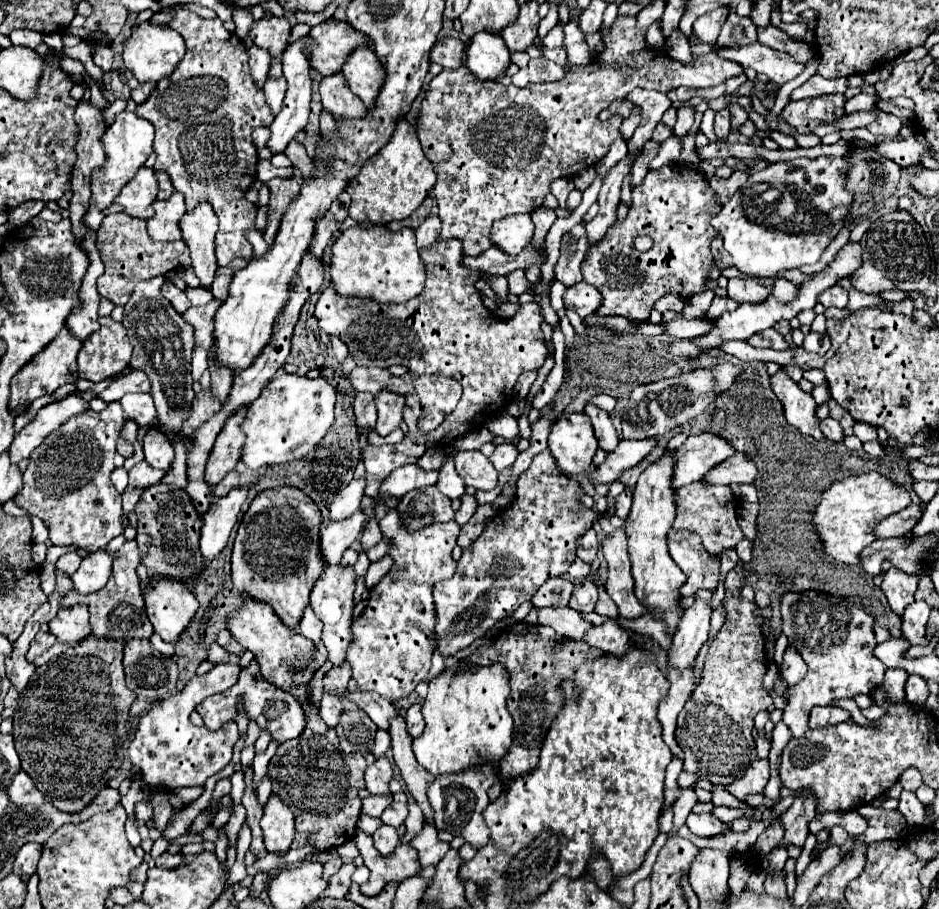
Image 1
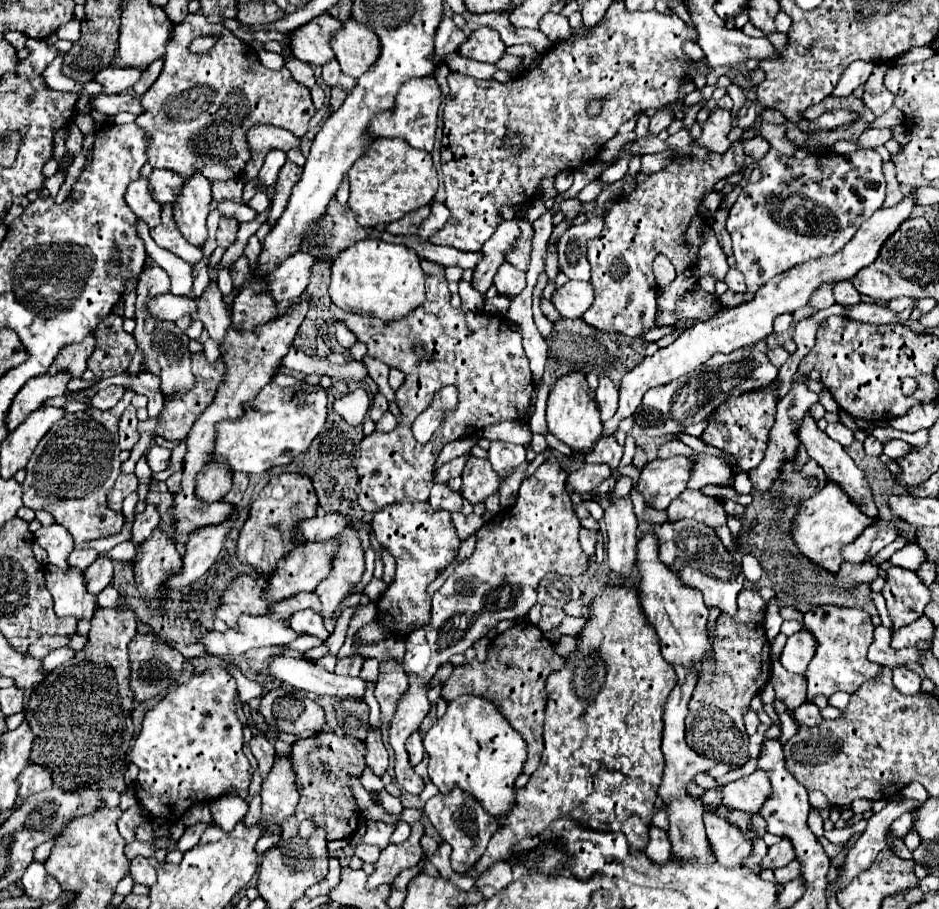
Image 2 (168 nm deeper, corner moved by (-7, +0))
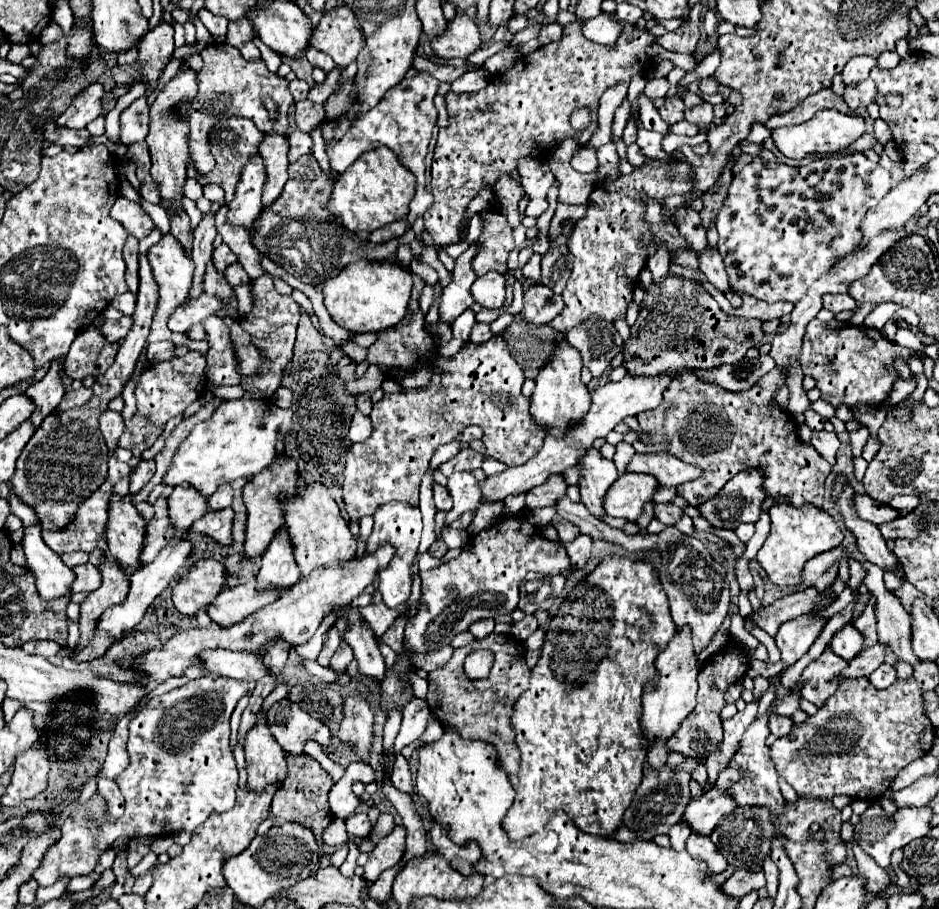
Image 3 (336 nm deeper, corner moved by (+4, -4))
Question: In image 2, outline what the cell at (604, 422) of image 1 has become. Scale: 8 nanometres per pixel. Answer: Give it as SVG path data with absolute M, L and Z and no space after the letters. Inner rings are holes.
M605 372L599 374L599 386L595 390L595 398L597 398L599 410L601 410L601 420L607 422L617 410L619 390L617 390L617 386L611 382L611 378Z

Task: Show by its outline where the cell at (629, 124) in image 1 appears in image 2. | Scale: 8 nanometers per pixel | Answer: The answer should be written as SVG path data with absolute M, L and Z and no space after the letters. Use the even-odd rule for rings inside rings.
M625 156L625 158L621 158L621 162L617 162L615 166L607 168L607 170L601 174L599 182L601 182L603 186L607 186L607 184L613 184L613 182L625 178L625 174L627 174L627 164L629 164L631 158L633 158L633 156Z

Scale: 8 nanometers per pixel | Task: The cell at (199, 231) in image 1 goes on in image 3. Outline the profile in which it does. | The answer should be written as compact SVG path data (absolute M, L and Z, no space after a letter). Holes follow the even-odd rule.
M190 68L186 72L178 72L166 88L158 94L154 104L150 106L150 132L146 136L146 144L150 148L152 156L152 178L158 184L160 198L168 204L168 214L180 214L184 212L182 198L184 198L184 184L186 184L186 172L188 172L188 160L190 160L190 146L188 146L188 120L186 116L176 118L174 108L180 106L182 100L192 100L196 94L196 72Z

